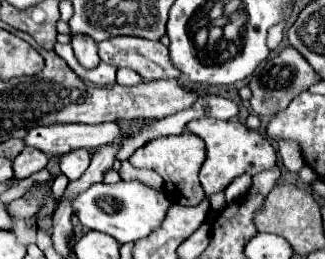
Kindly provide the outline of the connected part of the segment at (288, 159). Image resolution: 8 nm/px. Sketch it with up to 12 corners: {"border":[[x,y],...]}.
{"border":[[279,142],[279,156],[289,172],[305,166],[301,148]]}

